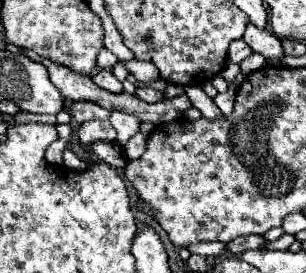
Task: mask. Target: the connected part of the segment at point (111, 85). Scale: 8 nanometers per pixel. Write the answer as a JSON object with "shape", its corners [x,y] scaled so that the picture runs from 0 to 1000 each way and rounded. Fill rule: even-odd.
{"shape":[[[327,256],[314,278],[301,278],[301,293],[353,337],[399,337],[399,300],[366,271],[366,256]]]}

